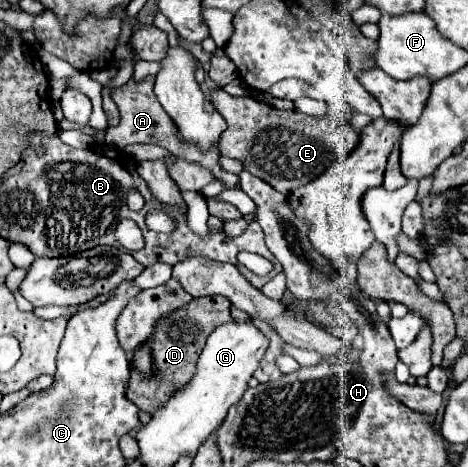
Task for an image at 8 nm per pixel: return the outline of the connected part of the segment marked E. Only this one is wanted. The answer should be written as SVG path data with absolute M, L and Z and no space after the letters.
M213 90L207 96L227 120L227 130L219 140L221 154L239 160L245 170L259 176L281 194L309 184L321 176L329 164L349 156L359 144L359 134L353 130L347 116L315 118L297 110L285 112L251 96L231 96L225 90Z

